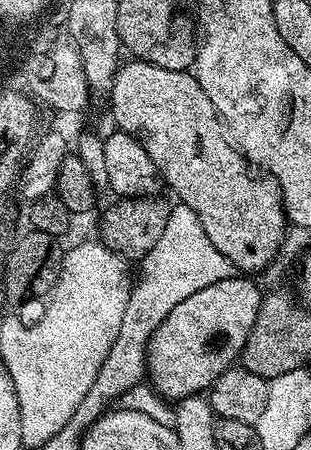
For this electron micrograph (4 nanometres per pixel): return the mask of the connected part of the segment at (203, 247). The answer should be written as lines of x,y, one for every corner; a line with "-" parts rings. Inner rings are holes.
184,205
170,206
163,237
155,241
155,249
148,251
140,263
141,276
138,274
133,284
127,313
123,313
123,325
119,325
119,337
103,361
91,389
87,391
87,397
83,397
73,419
67,421
69,431
73,431
73,427
88,431
128,391
142,386
141,378
144,380
147,375
147,352
151,337
167,313
179,305
179,301
187,301
191,293
199,293
199,289
223,283
235,275
232,261
223,257
215,245
211,245
211,237
207,237
197,214

